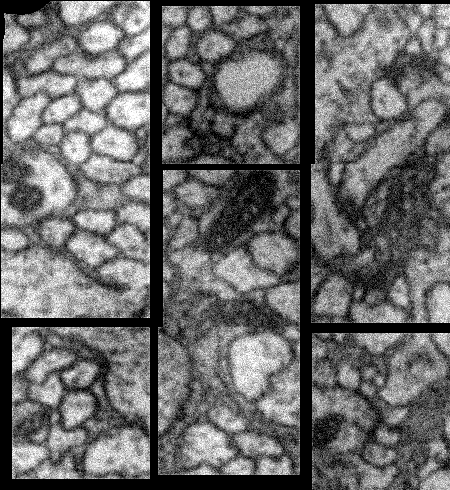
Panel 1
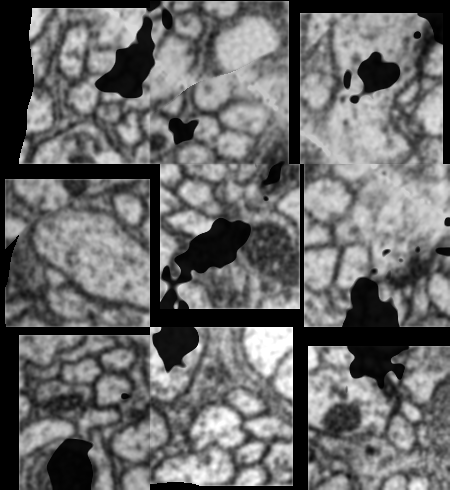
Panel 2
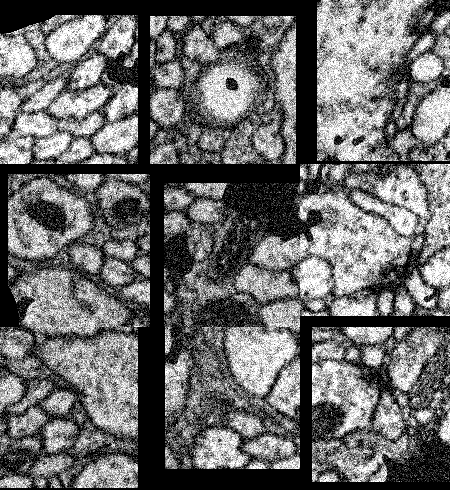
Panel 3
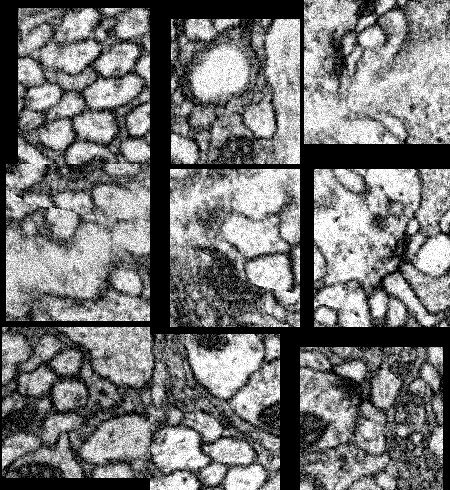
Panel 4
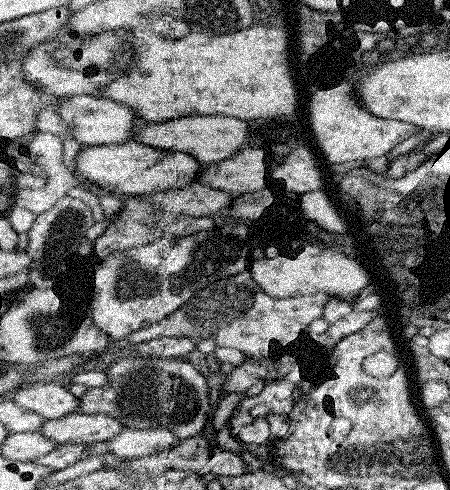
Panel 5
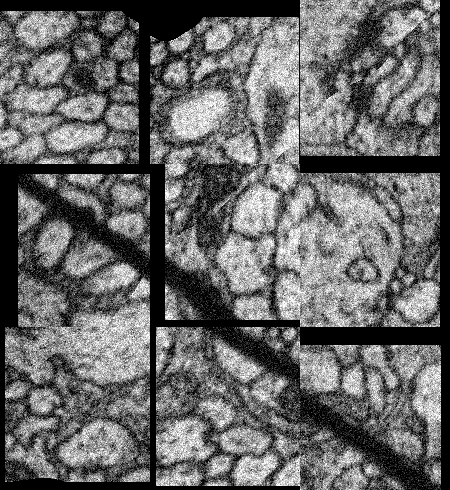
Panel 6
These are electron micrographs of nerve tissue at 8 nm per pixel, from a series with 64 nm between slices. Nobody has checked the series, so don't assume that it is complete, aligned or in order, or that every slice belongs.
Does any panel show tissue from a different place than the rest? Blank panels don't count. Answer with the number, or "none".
5

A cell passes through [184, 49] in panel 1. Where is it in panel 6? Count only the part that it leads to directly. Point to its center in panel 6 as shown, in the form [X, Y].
[131, 73]

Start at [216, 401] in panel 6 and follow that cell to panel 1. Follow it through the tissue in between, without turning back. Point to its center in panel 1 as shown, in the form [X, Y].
[222, 417]

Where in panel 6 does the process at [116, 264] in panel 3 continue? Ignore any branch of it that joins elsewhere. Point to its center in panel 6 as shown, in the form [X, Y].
[84, 262]

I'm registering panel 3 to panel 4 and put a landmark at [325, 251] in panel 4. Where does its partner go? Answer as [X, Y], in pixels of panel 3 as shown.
[329, 265]

